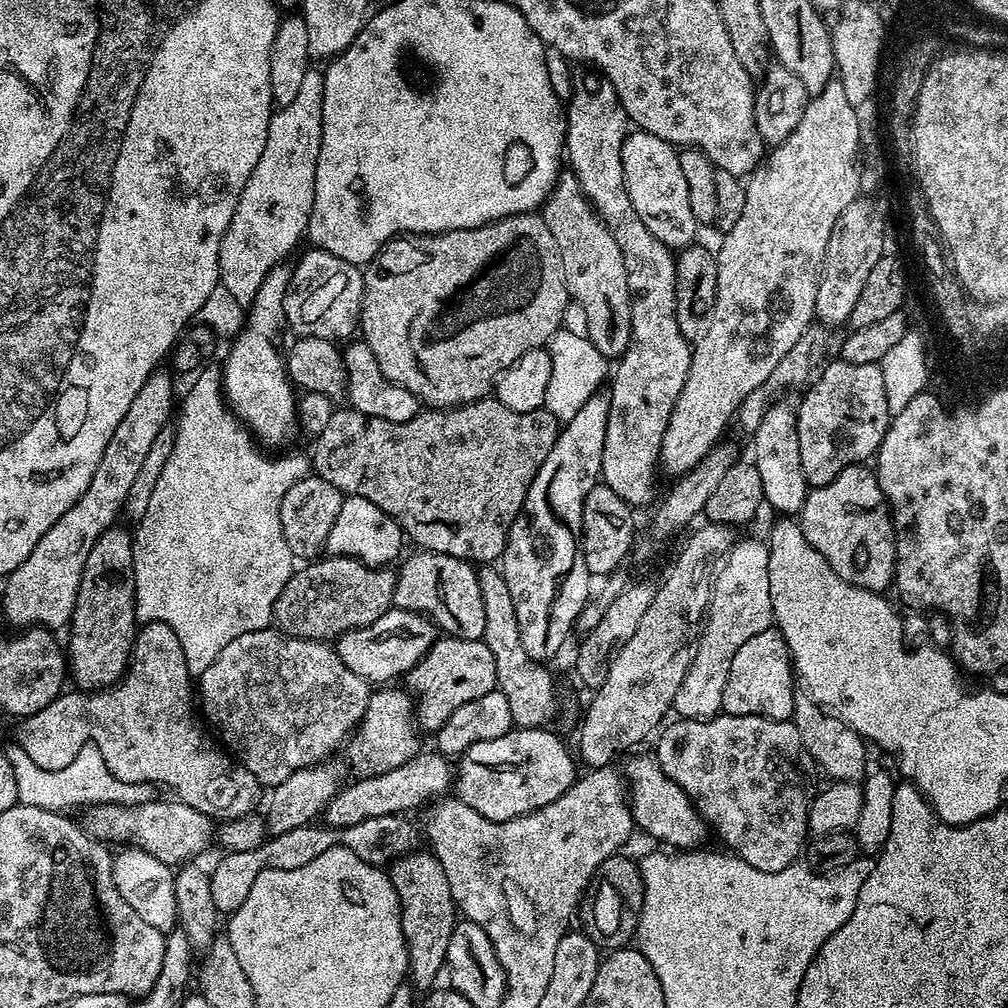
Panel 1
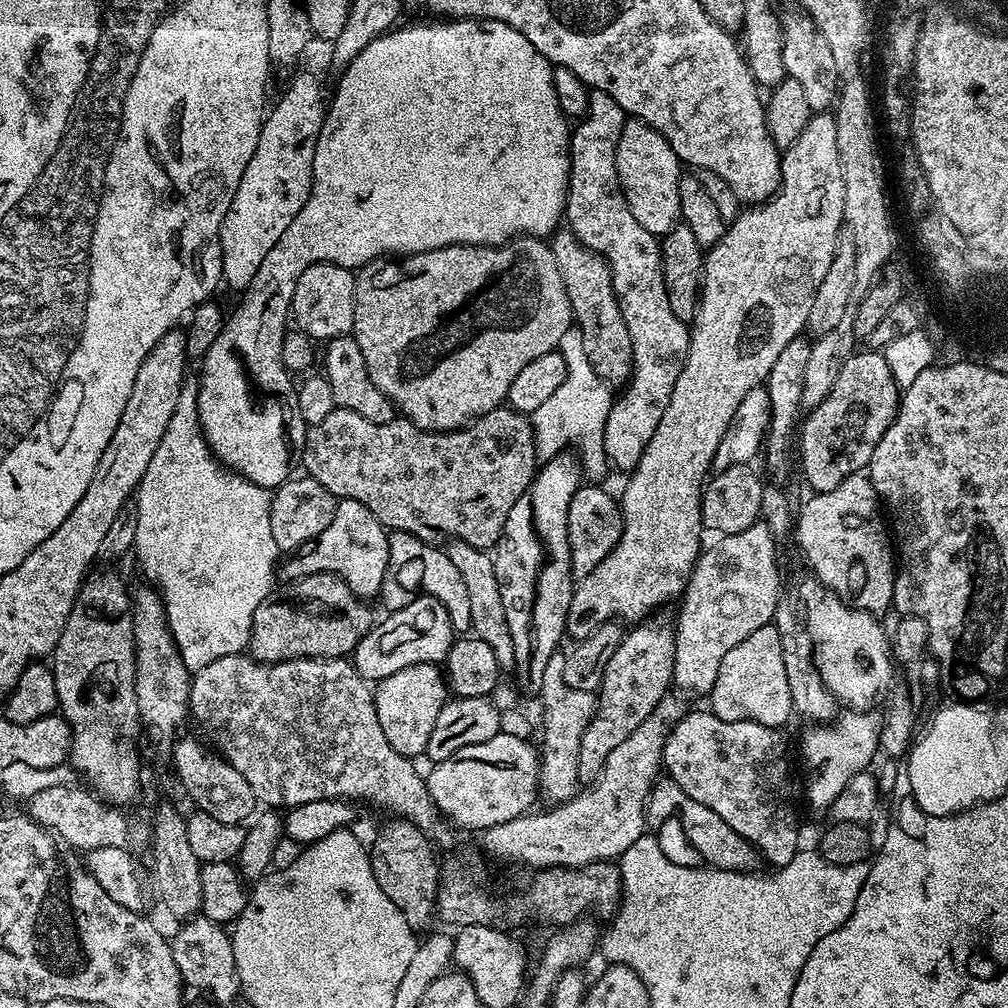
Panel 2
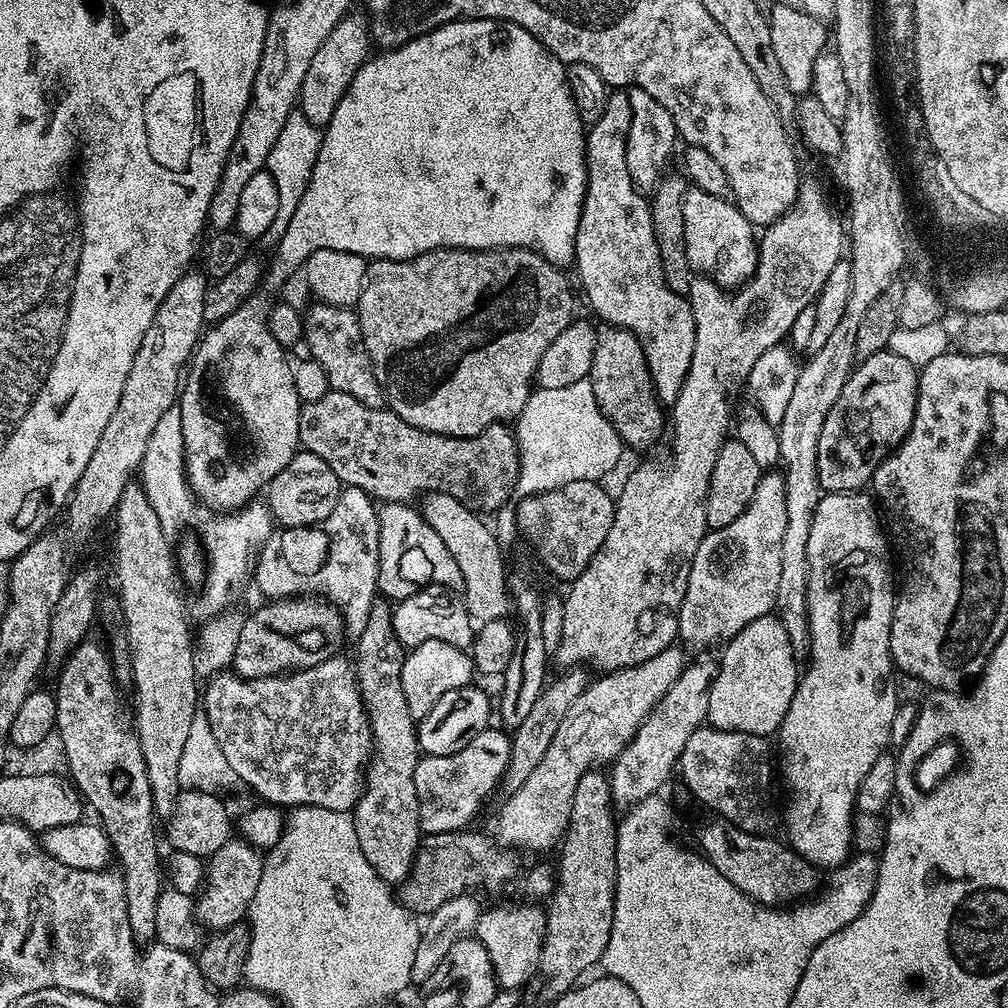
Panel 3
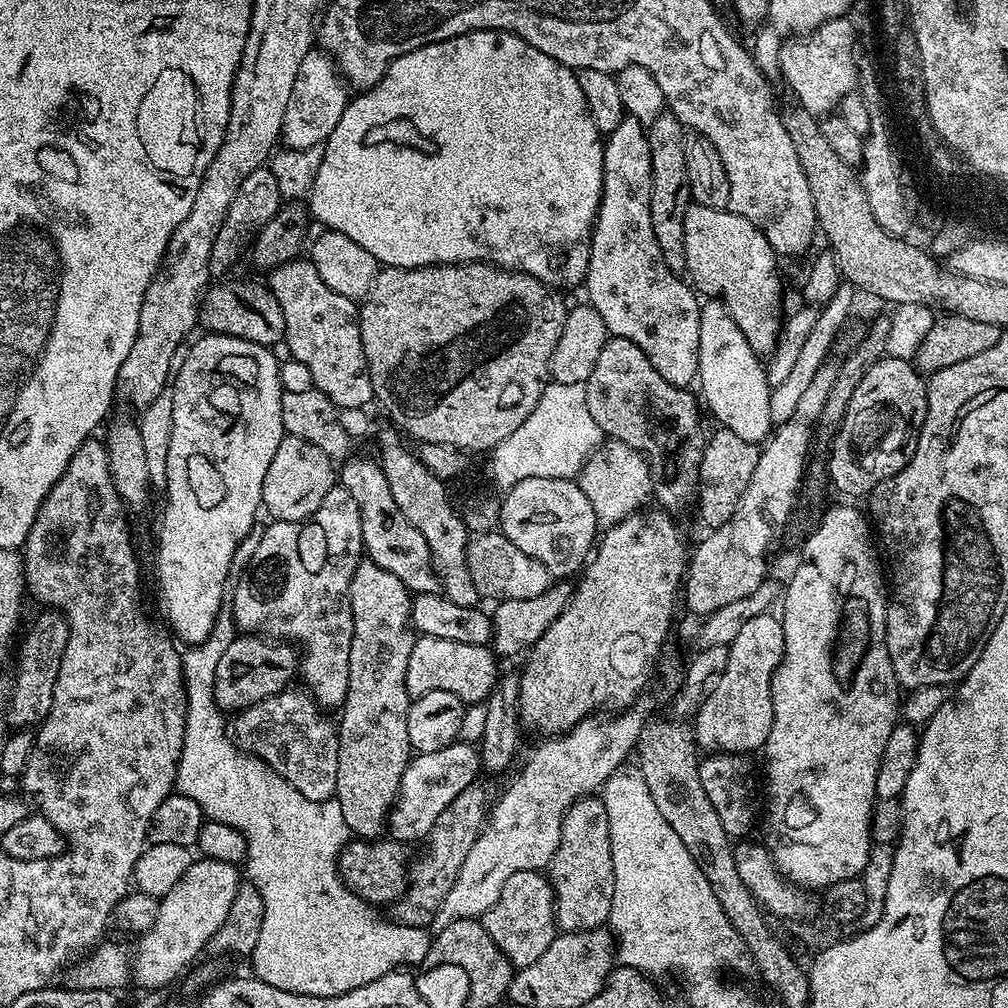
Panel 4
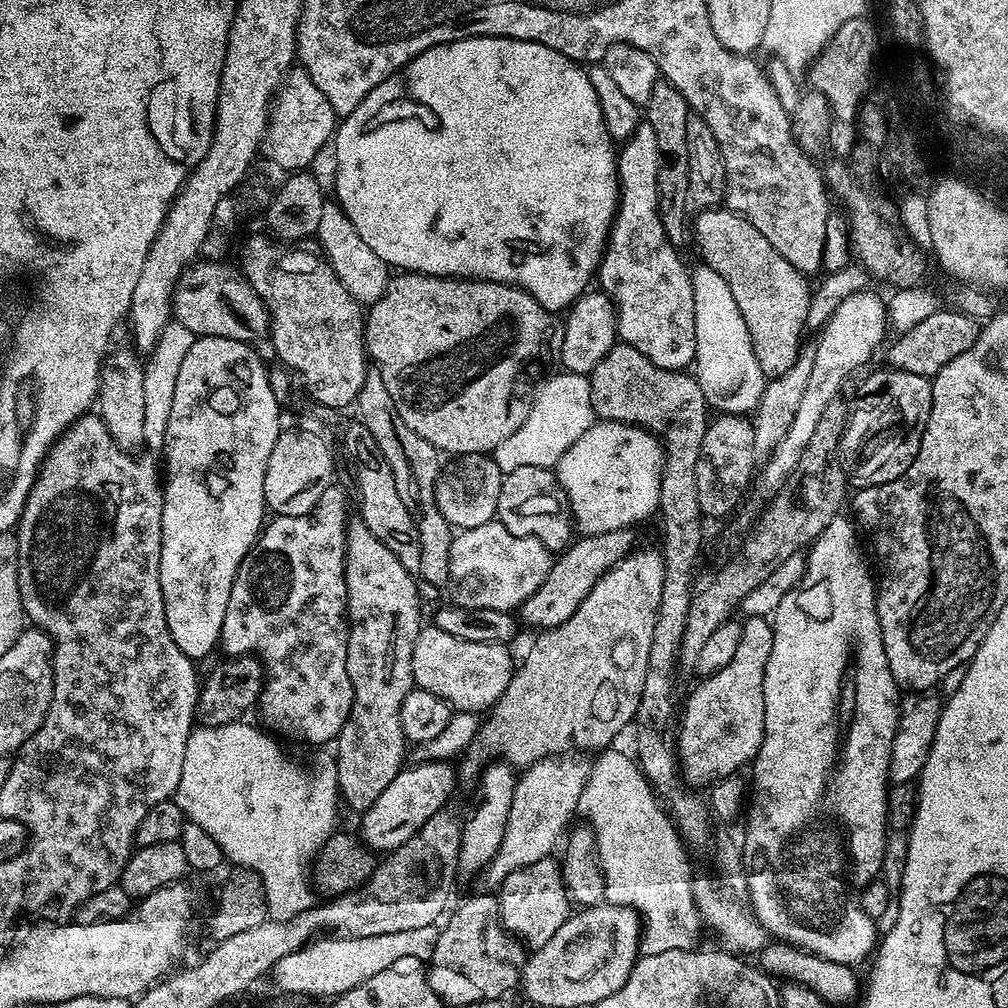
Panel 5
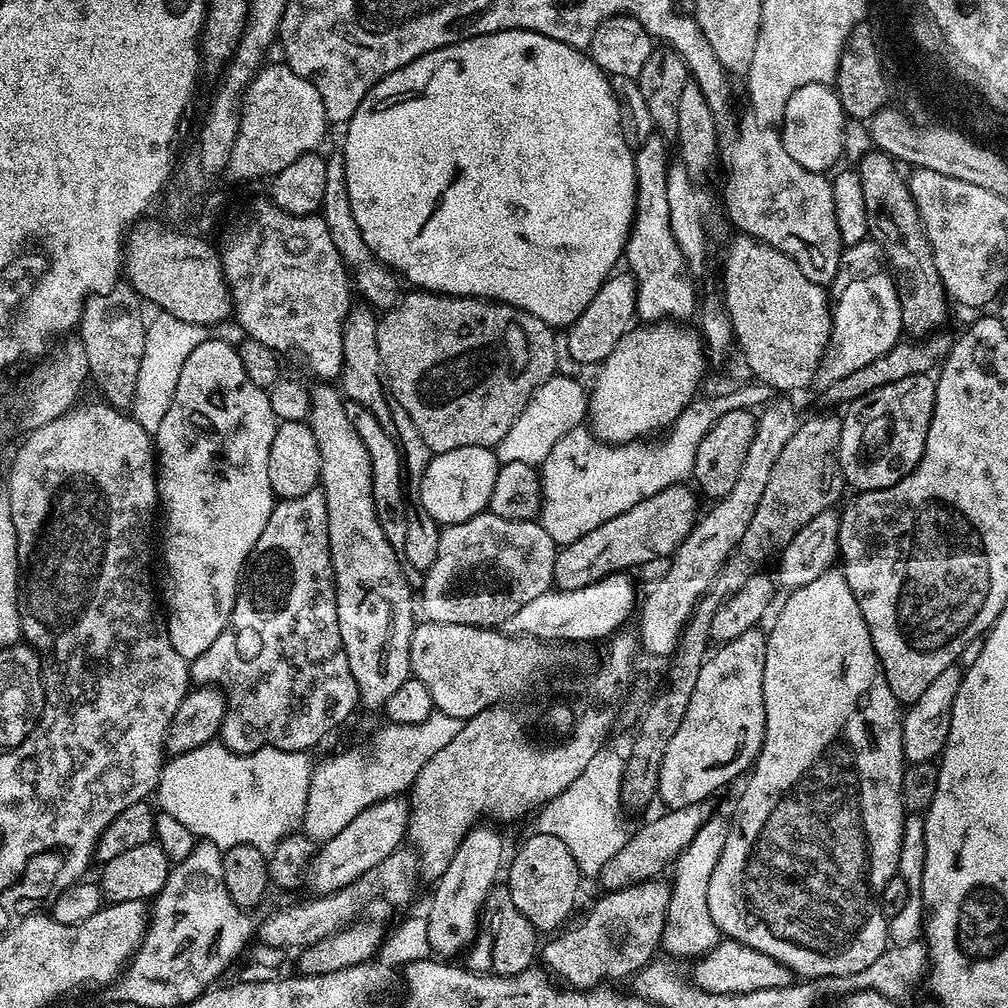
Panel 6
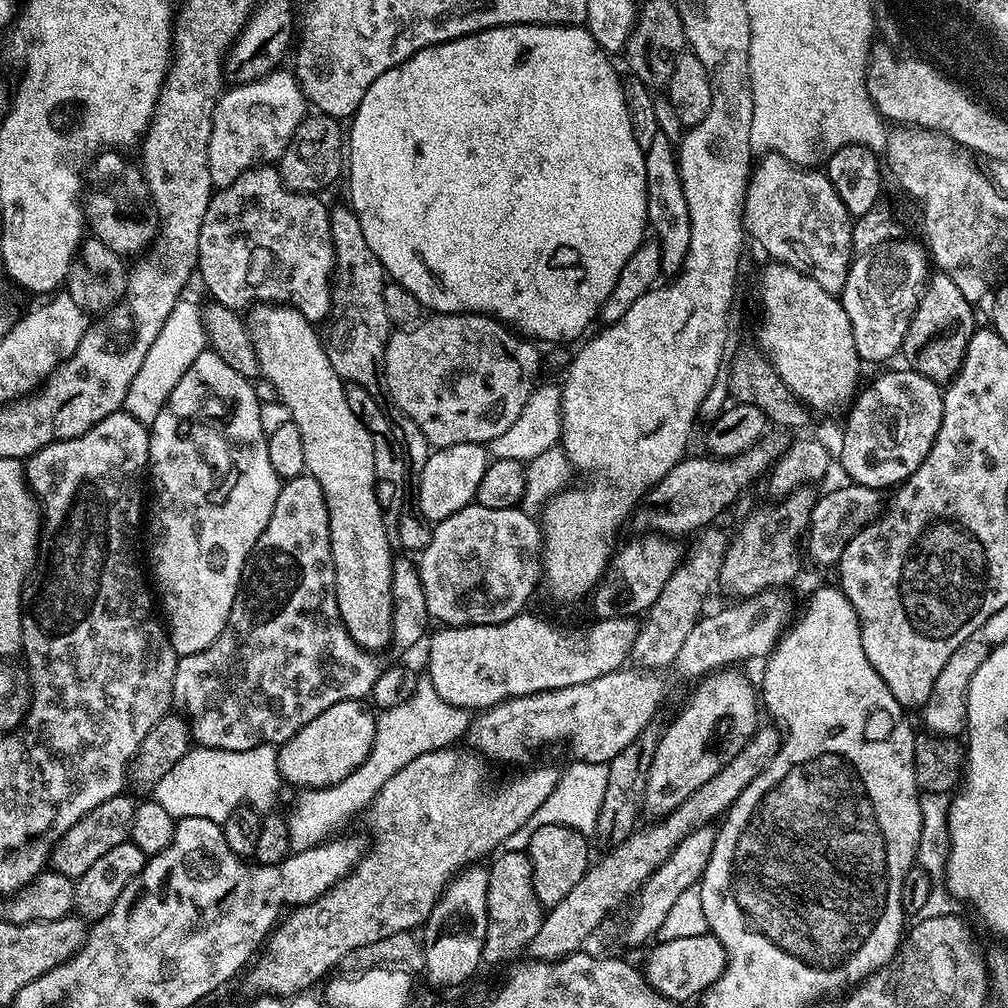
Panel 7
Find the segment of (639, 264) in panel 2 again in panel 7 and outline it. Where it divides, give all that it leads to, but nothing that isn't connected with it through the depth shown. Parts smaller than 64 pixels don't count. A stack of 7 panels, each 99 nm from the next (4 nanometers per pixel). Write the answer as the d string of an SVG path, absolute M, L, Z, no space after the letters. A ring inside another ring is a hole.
M657 131L650 148L644 150L646 162L646 202L648 223L654 239L660 246L660 270L671 278L684 270L686 254L690 250L690 210L686 206L686 194L682 190L678 152L664 133Z

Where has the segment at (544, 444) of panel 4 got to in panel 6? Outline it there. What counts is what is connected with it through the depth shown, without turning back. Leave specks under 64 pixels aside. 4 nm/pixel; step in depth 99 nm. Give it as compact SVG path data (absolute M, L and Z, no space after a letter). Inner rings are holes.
M557 374L551 376L538 390L534 390L532 397L526 402L522 414L506 430L506 438L497 444L494 451L496 459L501 464L510 462L526 462L533 466L540 466L550 450L557 445L564 434L585 423L588 415L588 392L572 376Z

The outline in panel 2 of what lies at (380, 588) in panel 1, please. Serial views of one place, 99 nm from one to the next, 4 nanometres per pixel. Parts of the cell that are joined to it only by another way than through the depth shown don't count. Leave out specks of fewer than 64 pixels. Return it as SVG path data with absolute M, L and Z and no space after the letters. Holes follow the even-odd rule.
M312 572L291 582L254 612L251 651L264 652L268 662L295 656L344 658L355 653L358 642L374 627L372 612L355 589L335 572Z

